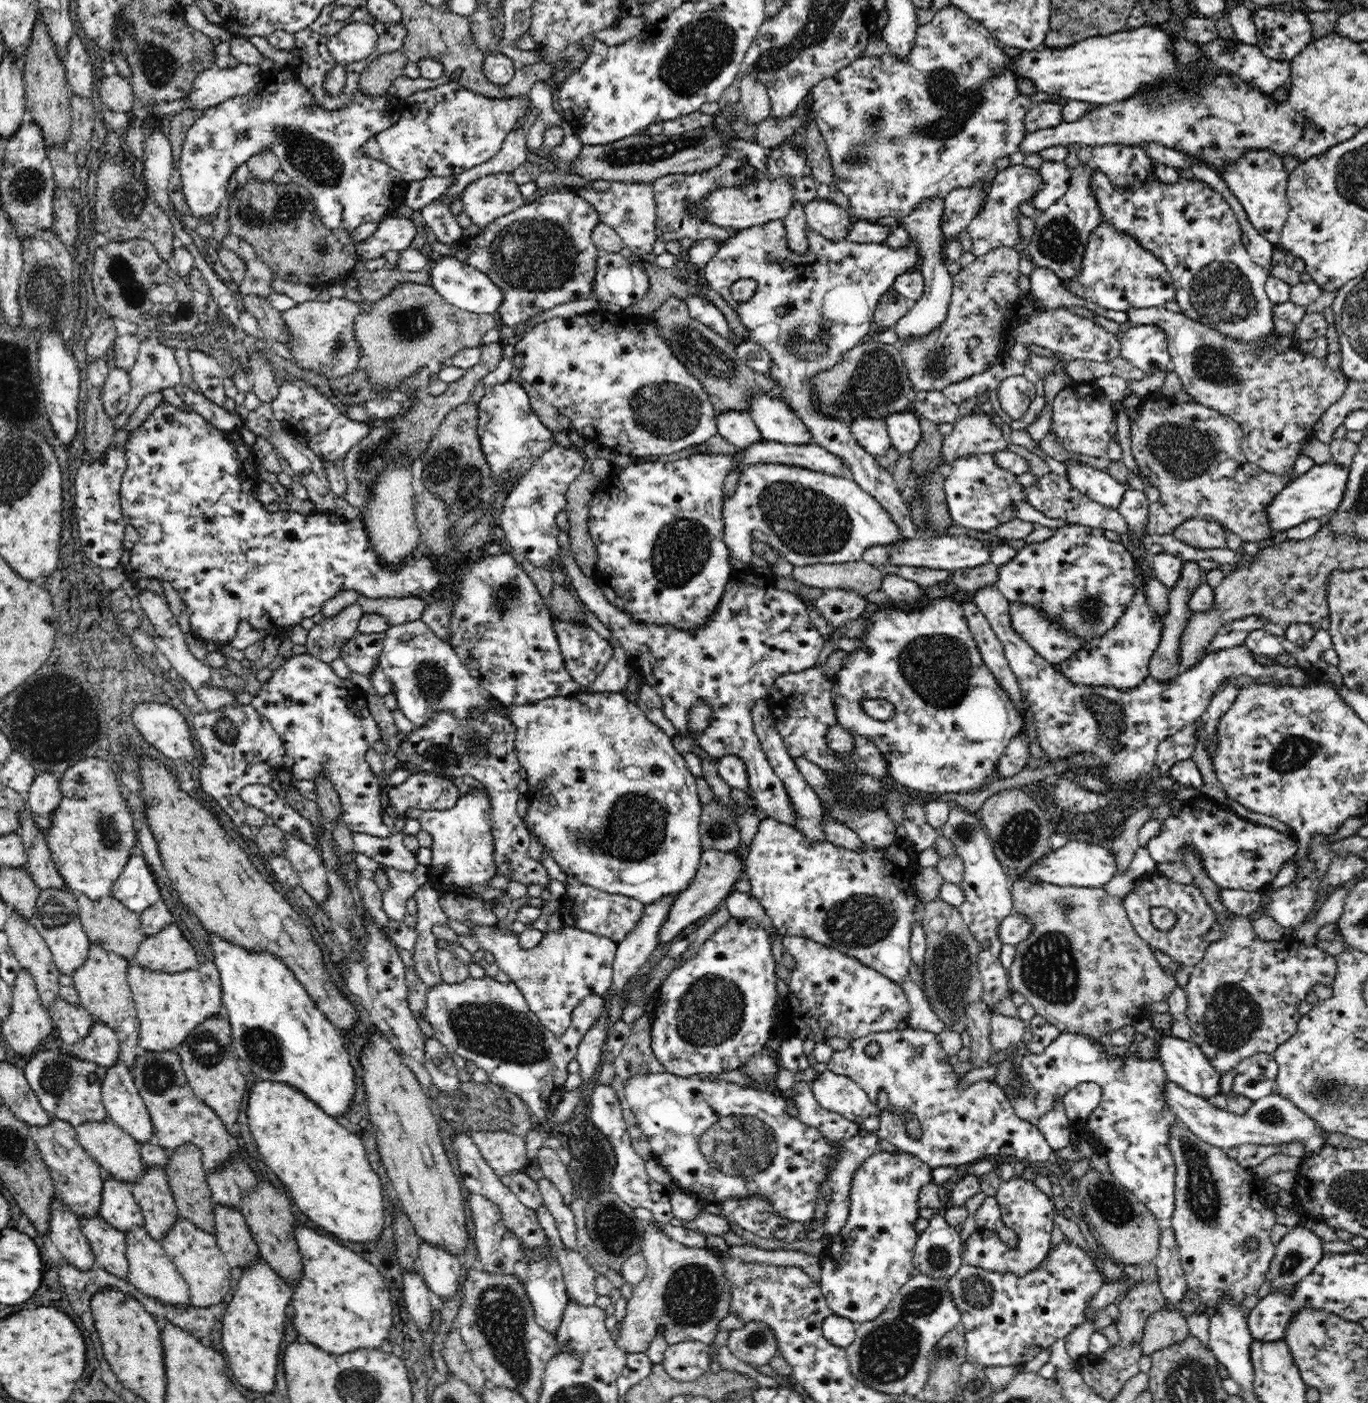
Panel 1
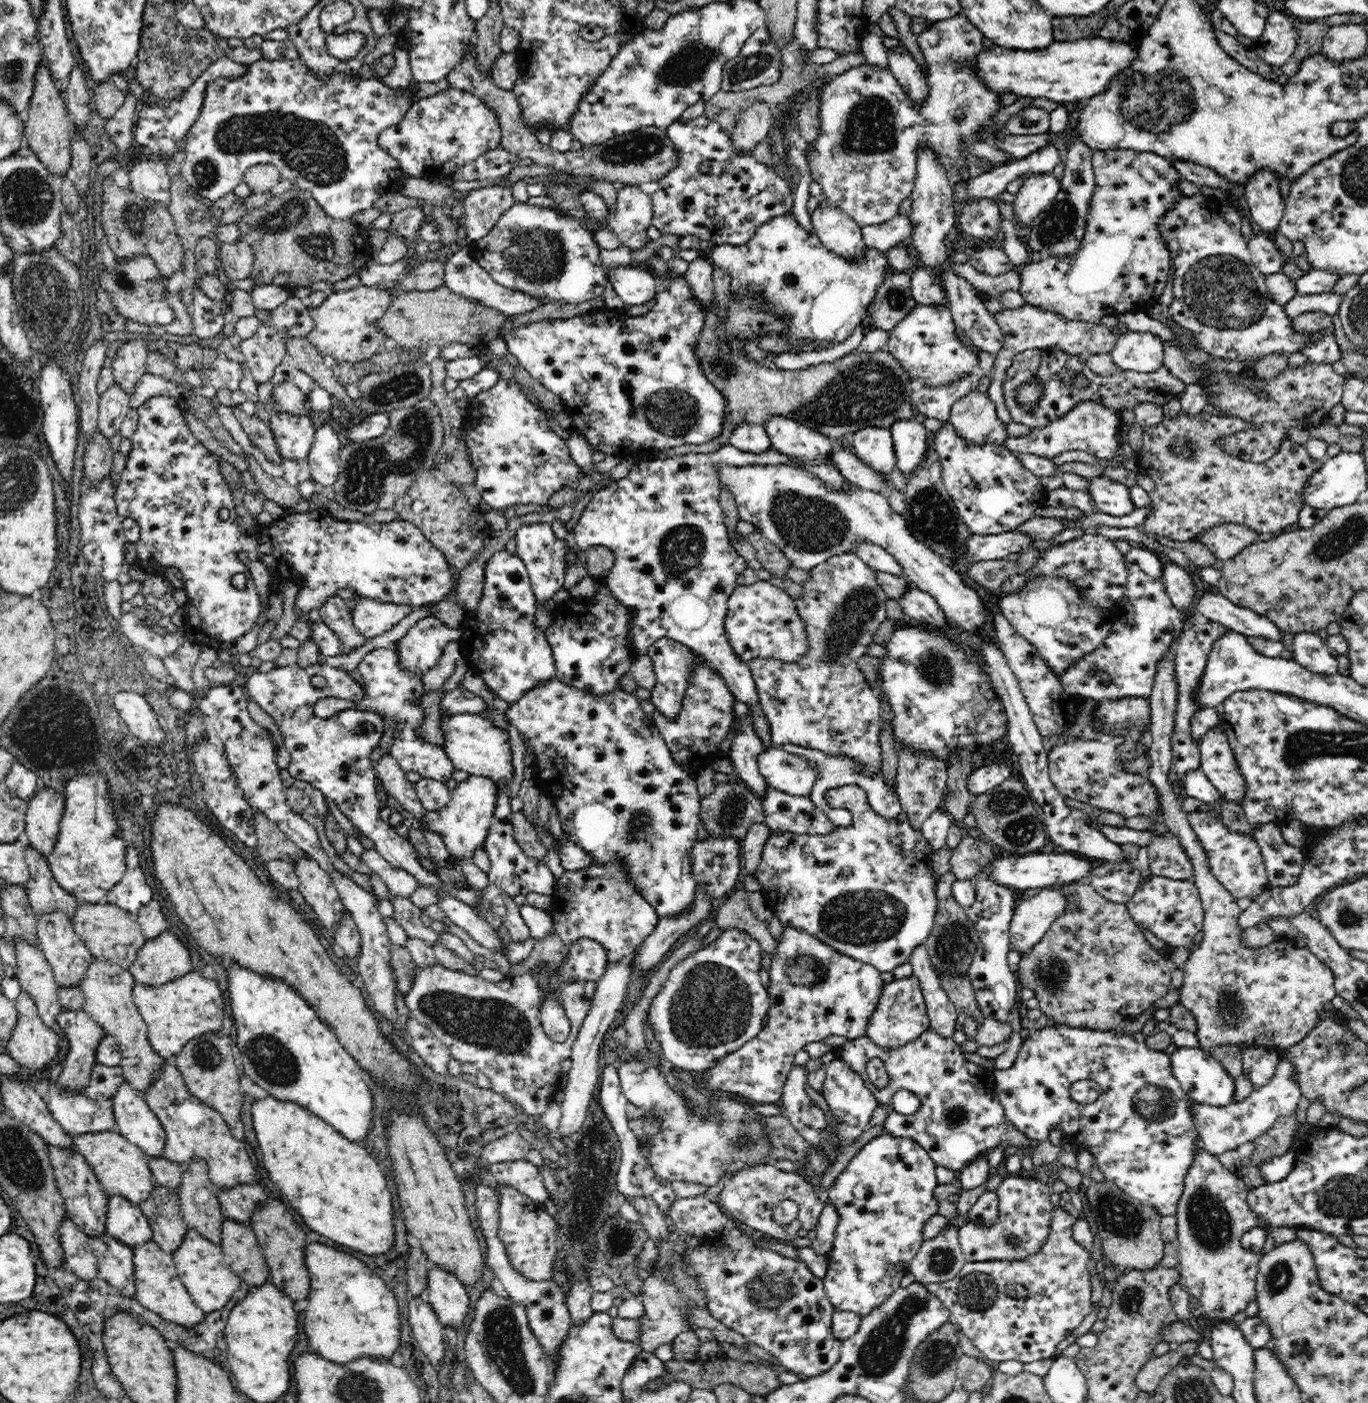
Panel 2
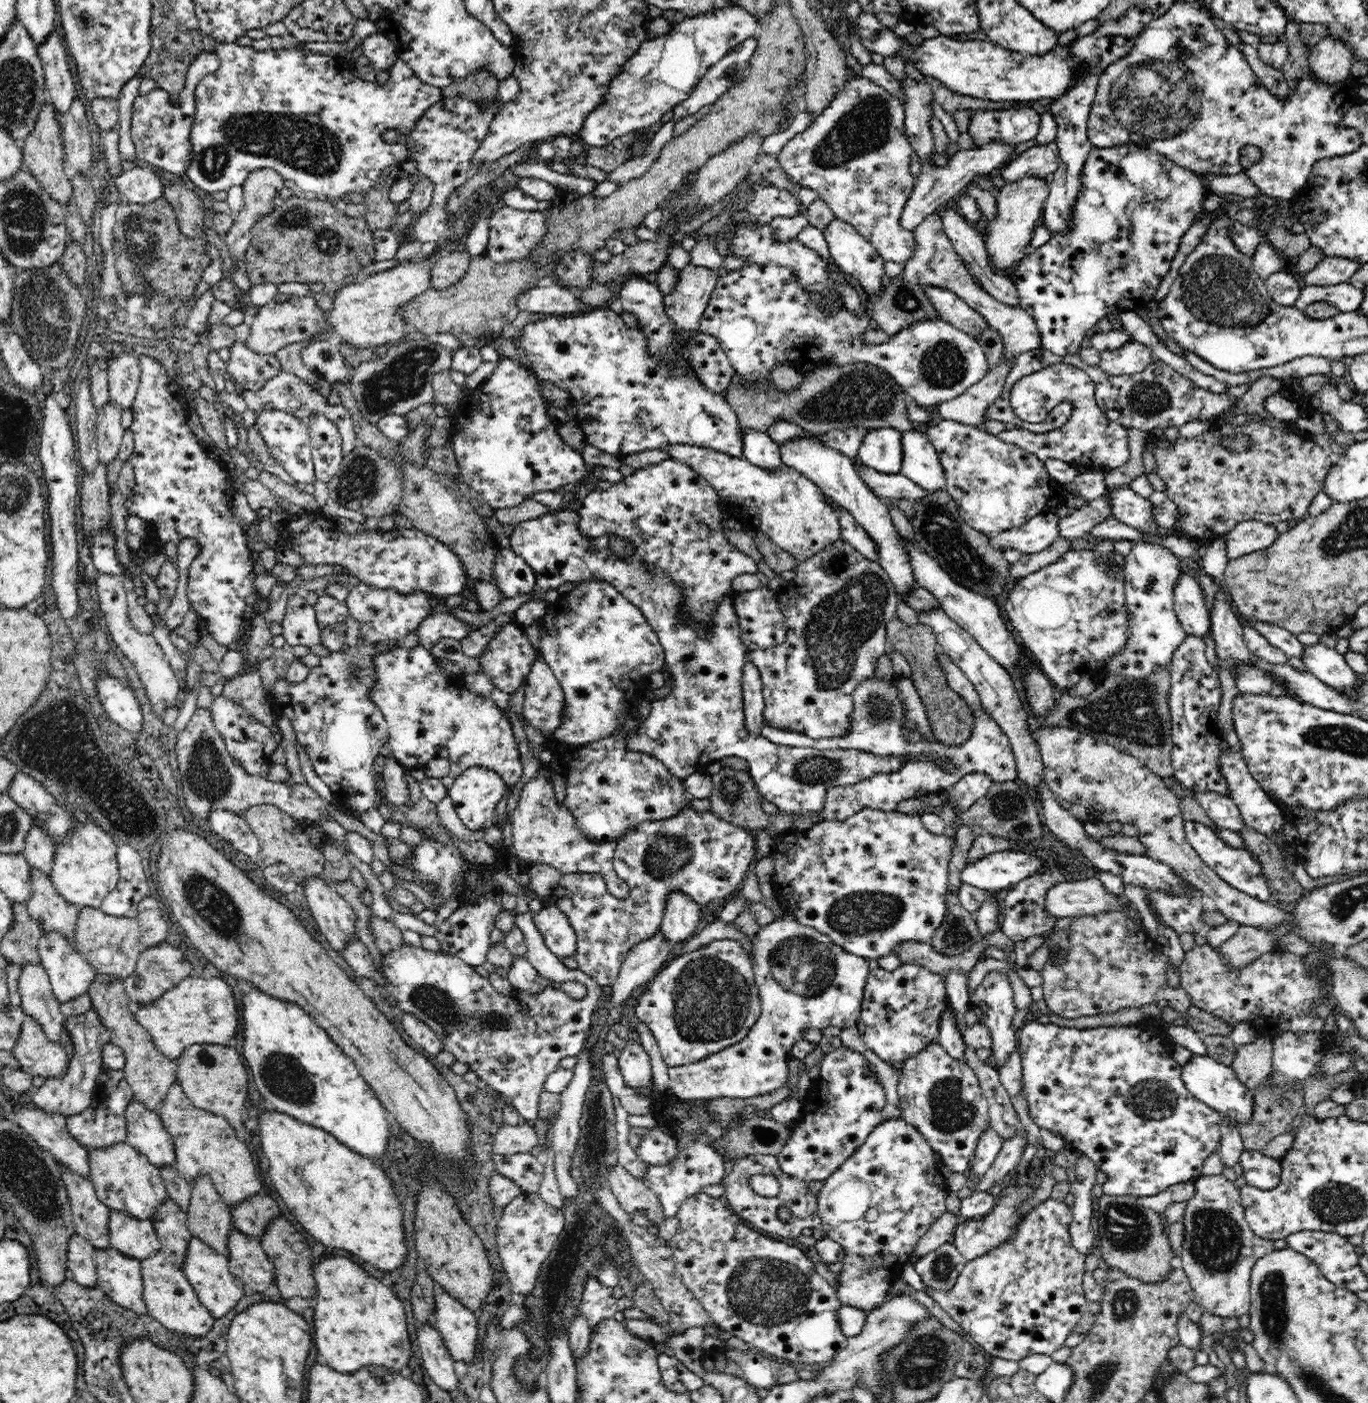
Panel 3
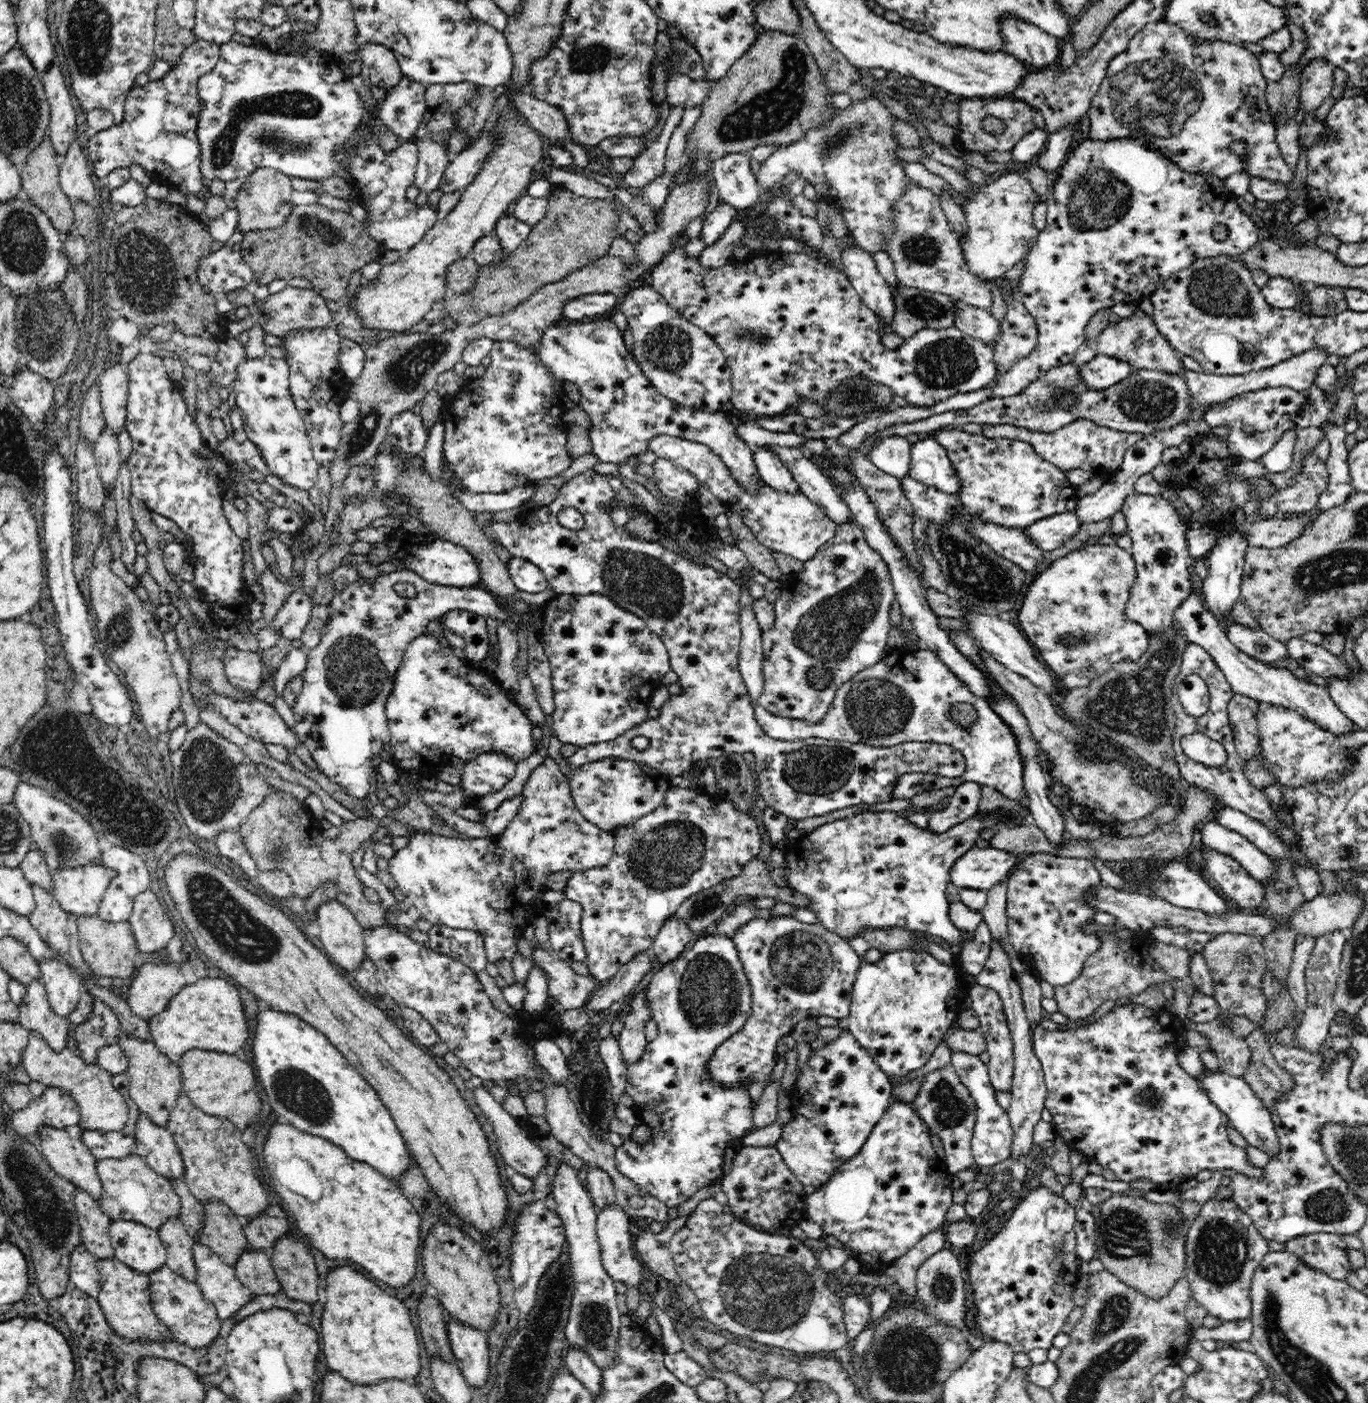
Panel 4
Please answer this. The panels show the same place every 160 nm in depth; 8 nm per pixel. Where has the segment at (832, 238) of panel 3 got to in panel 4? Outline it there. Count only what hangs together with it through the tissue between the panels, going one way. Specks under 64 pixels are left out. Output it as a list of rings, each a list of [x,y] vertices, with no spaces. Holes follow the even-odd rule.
[[[858,245],[841,249],[841,265],[852,286],[875,316],[880,316],[890,326],[895,311],[895,289],[885,281],[881,271],[874,265],[875,260],[875,254]]]

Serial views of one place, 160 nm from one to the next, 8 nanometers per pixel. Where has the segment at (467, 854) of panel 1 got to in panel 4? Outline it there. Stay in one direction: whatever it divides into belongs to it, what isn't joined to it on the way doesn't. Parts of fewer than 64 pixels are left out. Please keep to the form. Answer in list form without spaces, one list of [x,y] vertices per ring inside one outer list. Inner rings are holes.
[[[487,751],[464,762],[461,785],[465,800],[463,806],[473,806],[473,800],[480,795],[502,790],[515,775],[516,761],[504,751]]]

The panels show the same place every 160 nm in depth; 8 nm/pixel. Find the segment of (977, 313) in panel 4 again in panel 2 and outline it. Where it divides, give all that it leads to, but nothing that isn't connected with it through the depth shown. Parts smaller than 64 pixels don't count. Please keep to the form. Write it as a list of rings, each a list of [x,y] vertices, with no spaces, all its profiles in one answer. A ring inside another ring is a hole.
[[[918,268],[910,272],[910,288],[917,304],[948,305],[944,287],[937,284],[937,280],[926,268]]]

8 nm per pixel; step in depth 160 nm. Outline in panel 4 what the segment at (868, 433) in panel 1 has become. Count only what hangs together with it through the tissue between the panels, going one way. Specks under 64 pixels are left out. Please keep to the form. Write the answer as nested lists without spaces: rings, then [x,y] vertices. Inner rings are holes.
[[[892,435],[876,439],[867,456],[874,466],[901,479],[908,475],[910,452],[911,445],[906,437]]]

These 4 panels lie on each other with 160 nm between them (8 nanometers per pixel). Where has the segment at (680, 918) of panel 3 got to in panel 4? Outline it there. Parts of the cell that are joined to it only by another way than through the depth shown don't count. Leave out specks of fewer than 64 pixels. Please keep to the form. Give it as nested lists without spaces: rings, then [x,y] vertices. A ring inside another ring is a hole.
[[[670,917],[661,926],[657,937],[650,948],[651,954],[656,954],[660,964],[670,964],[676,961],[684,952],[684,948],[694,936],[688,925],[682,919]]]

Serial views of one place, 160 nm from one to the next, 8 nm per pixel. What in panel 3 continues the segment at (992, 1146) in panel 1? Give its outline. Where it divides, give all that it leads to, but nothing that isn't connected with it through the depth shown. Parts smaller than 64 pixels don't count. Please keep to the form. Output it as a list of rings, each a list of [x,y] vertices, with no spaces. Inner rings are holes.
[[[936,1040],[934,1044],[926,1046],[924,1053],[900,1065],[892,1065],[892,1069],[900,1073],[898,1095],[902,1119],[906,1120],[906,1123],[913,1124],[921,1132],[931,1149],[938,1152],[948,1169],[967,1174],[980,1135],[991,1125],[989,1105],[972,1068],[967,1063],[962,1064],[952,1059]]]

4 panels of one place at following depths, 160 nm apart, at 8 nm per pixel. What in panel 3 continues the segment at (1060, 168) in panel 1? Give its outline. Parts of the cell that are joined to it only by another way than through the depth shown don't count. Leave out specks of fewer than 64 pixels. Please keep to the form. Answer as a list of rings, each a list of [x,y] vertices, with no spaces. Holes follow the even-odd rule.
[[[1027,177],[1008,181],[998,190],[996,196],[998,214],[992,220],[988,220],[984,228],[986,238],[983,239],[983,243],[986,246],[987,260],[998,273],[1004,273],[1030,250],[1035,229],[1042,220],[1043,208],[1050,189],[1049,184],[1042,178]]]

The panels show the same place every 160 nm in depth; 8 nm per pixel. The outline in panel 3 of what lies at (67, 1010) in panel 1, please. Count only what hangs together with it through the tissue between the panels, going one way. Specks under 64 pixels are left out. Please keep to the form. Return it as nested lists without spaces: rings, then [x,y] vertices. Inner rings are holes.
[[[93,1007],[84,1014],[65,1017],[65,1027],[74,1045],[69,1069],[62,1078],[47,1078],[45,1084],[35,1090],[32,1103],[42,1111],[67,1117],[85,1111],[95,1101],[97,1080],[104,1070],[102,1049],[111,1042],[112,1033],[102,1024]]]

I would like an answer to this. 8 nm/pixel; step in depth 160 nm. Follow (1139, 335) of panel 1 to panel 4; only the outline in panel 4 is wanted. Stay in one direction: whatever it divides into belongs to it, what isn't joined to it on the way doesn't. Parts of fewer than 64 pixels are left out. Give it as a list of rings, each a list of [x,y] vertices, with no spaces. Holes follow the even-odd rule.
[[[1098,353],[1078,369],[1080,381],[1084,383],[1085,388],[1095,392],[1104,392],[1109,386],[1122,382],[1133,372],[1133,368],[1126,364],[1126,361],[1102,353]]]

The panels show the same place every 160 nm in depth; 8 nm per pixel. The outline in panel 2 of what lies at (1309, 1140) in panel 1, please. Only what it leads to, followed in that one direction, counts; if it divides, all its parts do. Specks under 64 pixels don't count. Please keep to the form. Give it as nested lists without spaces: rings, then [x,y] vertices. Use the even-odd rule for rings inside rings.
[[[1284,1048],[1280,1052],[1279,1064],[1274,1077],[1270,1078],[1264,1087],[1255,1089],[1254,1093],[1243,1102],[1220,1107],[1195,1103],[1193,1109],[1195,1118],[1197,1118],[1197,1130],[1201,1134],[1201,1146],[1211,1156],[1218,1156],[1226,1150],[1237,1149],[1238,1146],[1247,1142],[1252,1143],[1268,1133],[1281,1117],[1292,1117],[1297,1114],[1298,1104],[1303,1098],[1297,1066],[1295,1066],[1288,1048]]]

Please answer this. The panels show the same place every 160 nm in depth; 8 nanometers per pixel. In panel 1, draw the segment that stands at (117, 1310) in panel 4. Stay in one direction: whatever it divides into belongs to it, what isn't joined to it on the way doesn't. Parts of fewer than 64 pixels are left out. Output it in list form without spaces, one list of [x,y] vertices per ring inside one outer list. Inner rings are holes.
[[[99,1215],[79,1219],[84,1236],[89,1240],[96,1266],[122,1279],[128,1278],[129,1264],[126,1256],[126,1233],[114,1228]]]

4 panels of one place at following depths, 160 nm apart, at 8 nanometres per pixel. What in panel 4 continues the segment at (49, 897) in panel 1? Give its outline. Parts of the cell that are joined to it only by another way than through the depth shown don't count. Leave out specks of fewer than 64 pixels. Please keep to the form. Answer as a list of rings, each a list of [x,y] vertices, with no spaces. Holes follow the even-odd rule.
[[[42,959],[39,969],[52,1011],[60,1017],[68,1016],[85,991],[76,969],[64,959]]]

